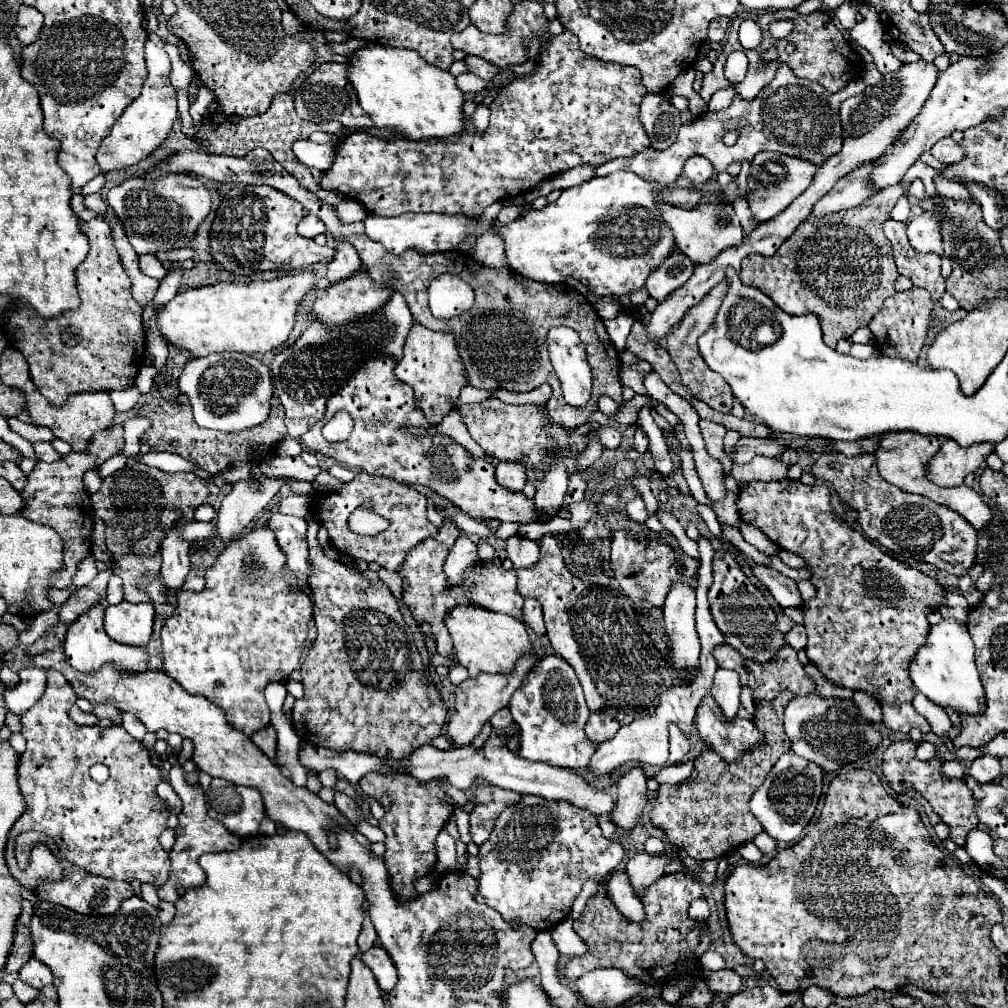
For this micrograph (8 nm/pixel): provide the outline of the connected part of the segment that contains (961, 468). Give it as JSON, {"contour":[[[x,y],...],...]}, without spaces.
{"contour":[[[944,441],[944,445],[938,451],[938,457],[930,461],[930,477],[938,481],[940,485],[960,485],[968,473],[974,473],[980,469],[984,459],[994,451],[994,443],[982,443],[982,445],[972,445],[970,449],[962,449],[956,441]]]}

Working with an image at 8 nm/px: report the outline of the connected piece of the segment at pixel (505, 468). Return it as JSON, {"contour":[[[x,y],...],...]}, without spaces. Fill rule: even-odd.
{"contour":[[[500,461],[496,465],[496,477],[500,485],[506,485],[514,491],[522,491],[526,483],[526,465],[522,461]]]}

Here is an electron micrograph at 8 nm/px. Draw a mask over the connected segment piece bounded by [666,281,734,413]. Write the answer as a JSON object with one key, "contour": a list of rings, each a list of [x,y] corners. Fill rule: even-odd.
{"contour":[[[726,281],[716,285],[696,307],[692,307],[684,315],[684,319],[678,323],[678,327],[674,327],[672,333],[666,337],[666,349],[668,349],[670,357],[672,357],[672,361],[676,363],[684,385],[694,393],[694,397],[698,397],[700,401],[706,401],[706,405],[710,405],[712,409],[716,409],[720,413],[730,413],[732,401],[734,401],[730,385],[724,381],[724,377],[720,377],[718,373],[708,369],[708,365],[704,363],[704,359],[702,359],[702,355],[698,351],[698,337],[712,327],[724,295],[726,295]]]}

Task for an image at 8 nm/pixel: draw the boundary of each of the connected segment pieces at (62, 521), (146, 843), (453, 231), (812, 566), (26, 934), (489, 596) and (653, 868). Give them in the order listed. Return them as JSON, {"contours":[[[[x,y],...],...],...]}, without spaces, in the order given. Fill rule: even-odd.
{"contours":[[[[114,423],[114,427],[94,433],[94,437],[90,439],[84,451],[70,451],[62,461],[54,461],[54,463],[40,461],[36,463],[34,471],[28,475],[28,485],[22,491],[22,499],[24,499],[22,517],[42,525],[50,525],[64,541],[64,569],[58,575],[50,577],[50,583],[56,589],[64,589],[70,585],[72,577],[78,571],[80,561],[88,555],[92,545],[90,535],[92,535],[94,513],[82,477],[88,469],[98,469],[106,459],[120,455],[122,451],[124,451],[124,425]]],[[[48,669],[48,685],[44,697],[22,715],[22,735],[26,739],[26,751],[20,755],[18,765],[18,785],[26,799],[26,811],[20,821],[12,827],[8,841],[16,843],[16,837],[26,831],[46,833],[58,847],[62,859],[78,865],[90,875],[120,879],[120,881],[140,881],[154,887],[162,887],[168,881],[170,859],[162,849],[158,837],[166,829],[166,819],[170,815],[164,801],[156,795],[156,785],[160,783],[160,769],[150,763],[150,751],[138,743],[124,727],[98,727],[98,725],[78,725],[68,717],[68,709],[76,701],[76,693],[66,685],[66,679]],[[104,763],[110,769],[106,783],[96,783],[90,777],[90,767]]],[[[368,215],[364,221],[364,233],[368,239],[378,241],[384,245],[384,249],[392,255],[400,255],[406,249],[414,249],[418,253],[444,253],[456,249],[462,239],[470,235],[470,231],[476,227],[476,221],[466,221],[466,217],[450,217],[450,215],[398,215],[398,217],[380,217],[380,215]]],[[[792,479],[770,483],[750,481],[740,487],[736,507],[744,523],[762,529],[762,533],[778,547],[792,551],[808,561],[808,569],[812,571],[810,581],[818,591],[816,599],[804,603],[804,625],[808,631],[806,653],[810,661],[838,687],[848,687],[872,695],[882,707],[884,725],[888,729],[908,733],[910,729],[918,727],[924,735],[930,733],[926,719],[912,707],[916,689],[908,677],[908,661],[926,641],[930,627],[926,617],[930,613],[930,605],[938,605],[938,601],[944,597],[944,587],[934,577],[928,577],[926,573],[882,553],[874,541],[864,539],[848,523],[836,521],[832,517],[830,487],[826,483],[804,485]]],[[[22,901],[22,915],[20,915],[20,919],[18,919],[16,933],[14,933],[14,945],[12,945],[8,963],[6,963],[6,971],[8,971],[8,973],[20,971],[20,967],[22,967],[22,965],[32,957],[32,953],[34,953],[34,951],[32,951],[34,941],[32,941],[32,933],[30,933],[32,913],[34,913],[34,905],[32,905],[30,901]]],[[[444,517],[442,527],[438,527],[438,533],[430,539],[424,539],[420,545],[416,545],[414,549],[410,549],[410,553],[406,553],[406,561],[402,563],[402,569],[398,571],[402,577],[402,599],[404,605],[410,609],[414,621],[426,621],[432,627],[432,633],[436,637],[436,647],[438,653],[448,657],[448,653],[452,651],[452,637],[444,625],[444,617],[458,605],[478,605],[496,613],[508,613],[512,617],[522,617],[522,603],[524,597],[516,591],[516,571],[510,569],[502,569],[498,565],[494,565],[492,561],[478,561],[474,567],[470,567],[462,581],[458,585],[450,585],[450,581],[444,575],[444,561],[454,545],[454,541],[458,539],[460,529],[454,525],[452,519]]],[[[638,853],[626,863],[626,873],[630,877],[634,891],[640,893],[640,889],[646,889],[646,885],[652,885],[658,877],[664,875],[664,867],[656,857]]]]}

